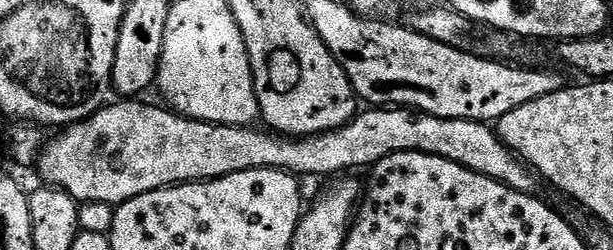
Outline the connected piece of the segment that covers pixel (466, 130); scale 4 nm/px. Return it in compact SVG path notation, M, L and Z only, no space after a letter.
M129 97L124 101L117 101L121 103L110 102L108 105L100 107L100 109L88 119L83 119L79 123L72 124L57 135L53 140L46 142L41 148L41 154L35 164L36 170L41 170L42 184L59 187L61 190L67 192L72 199L76 199L78 204L84 203L106 203L110 205L120 205L126 203L129 199L139 197L143 193L151 193L158 191L164 187L176 187L178 183L196 183L206 179L222 179L225 175L231 173L243 173L251 169L275 169L276 171L287 171L298 177L304 175L333 175L329 177L337 177L342 173L349 173L352 167L365 167L364 169L372 169L379 161L383 161L387 157L391 157L395 153L403 153L404 151L418 151L419 153L427 153L435 157L443 157L447 161L455 161L455 165L463 165L467 169L471 169L475 173L479 173L483 177L491 177L495 181L499 181L503 185L507 185L511 189L515 189L524 195L534 194L538 189L537 183L539 179L536 174L523 162L520 155L516 154L511 148L506 145L496 133L496 130L490 124L476 123L470 119L444 119L443 117L435 117L434 115L425 115L421 111L412 109L365 109L360 113L354 115L353 120L345 123L339 129L334 131L325 131L322 135L302 135L300 137L286 137L276 133L266 133L264 130L253 131L252 126L246 125L244 127L228 127L225 123L204 123L198 119L187 119L184 115L178 115L176 110L166 109L164 106L156 107L153 103L141 103L145 101L138 101L136 98Z

